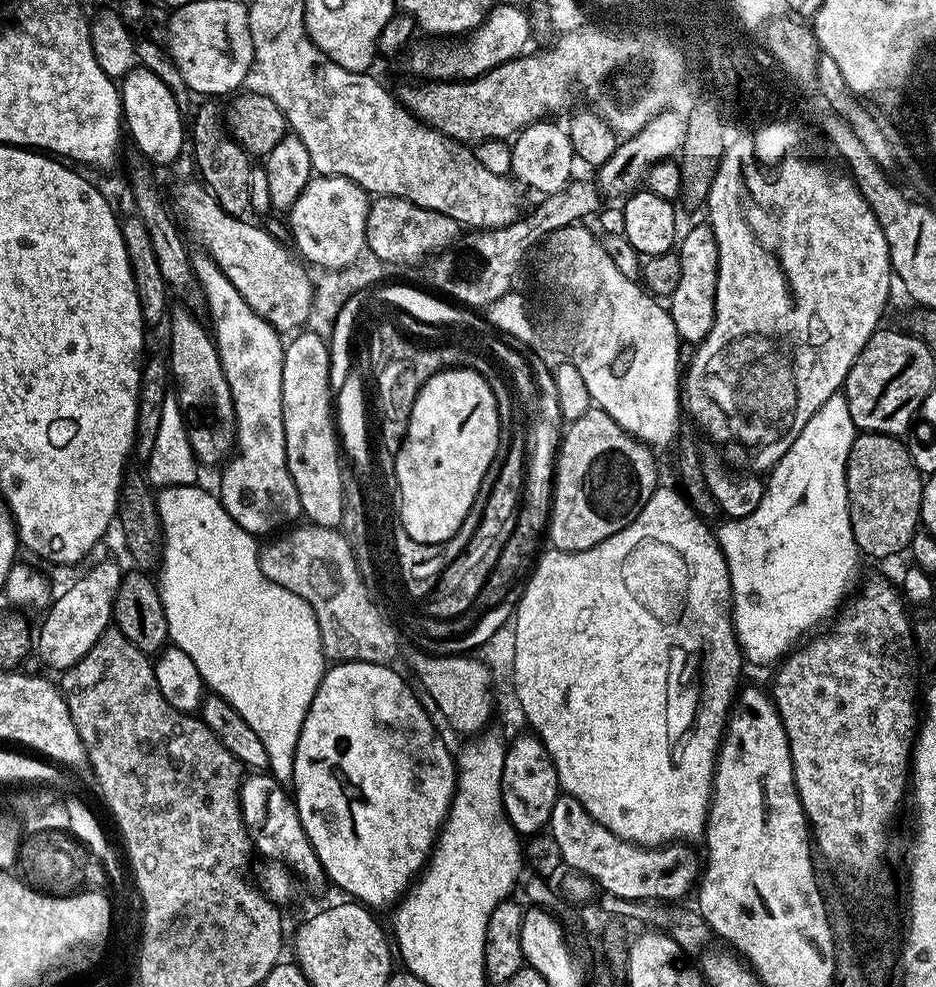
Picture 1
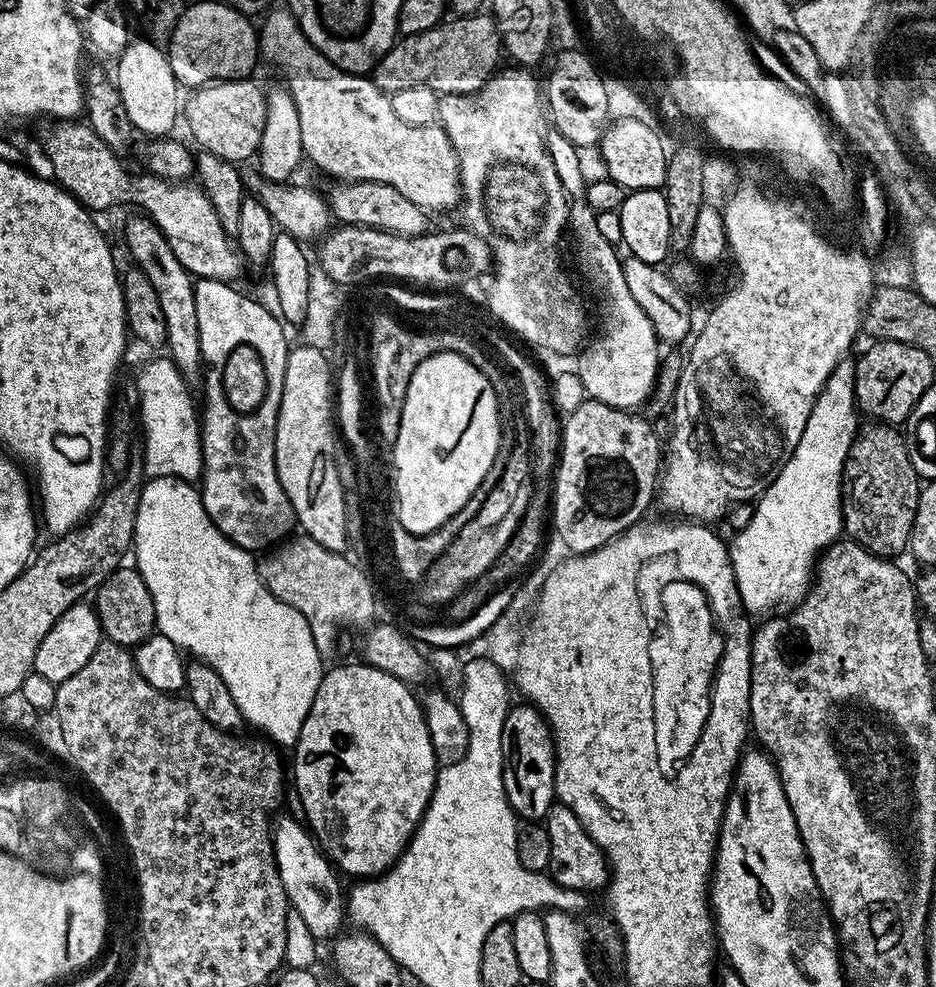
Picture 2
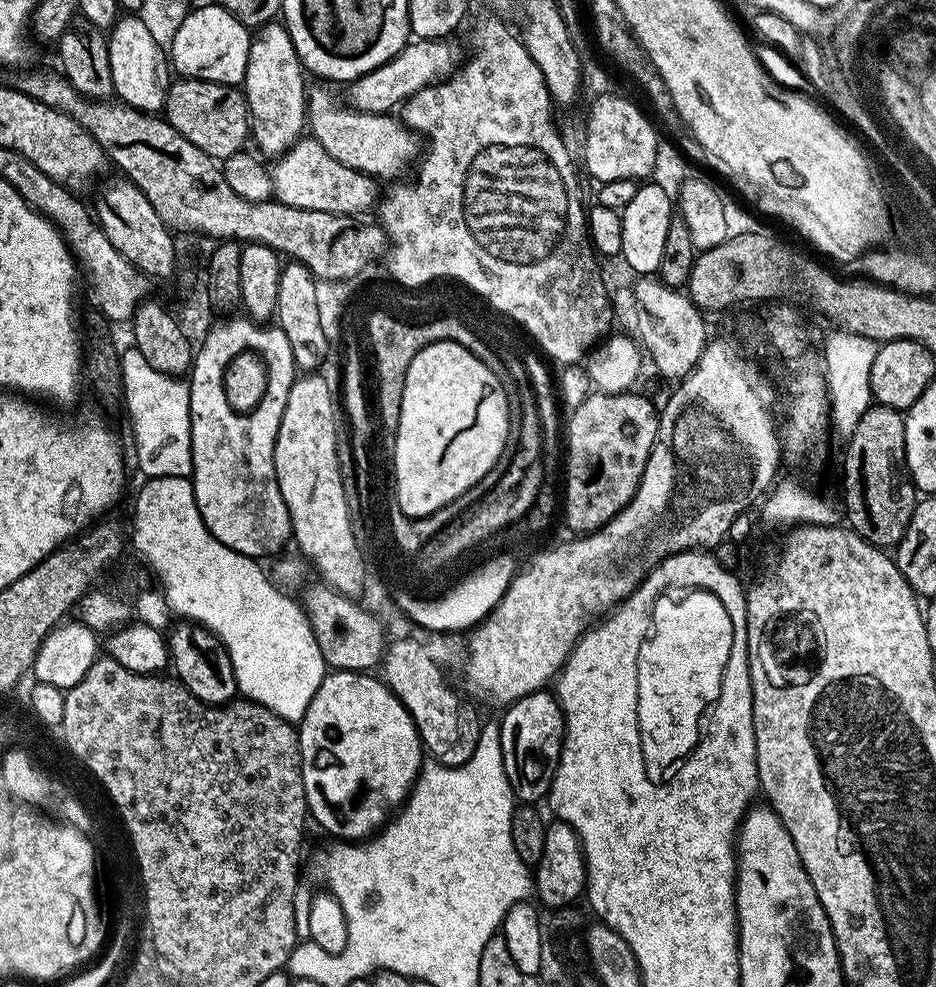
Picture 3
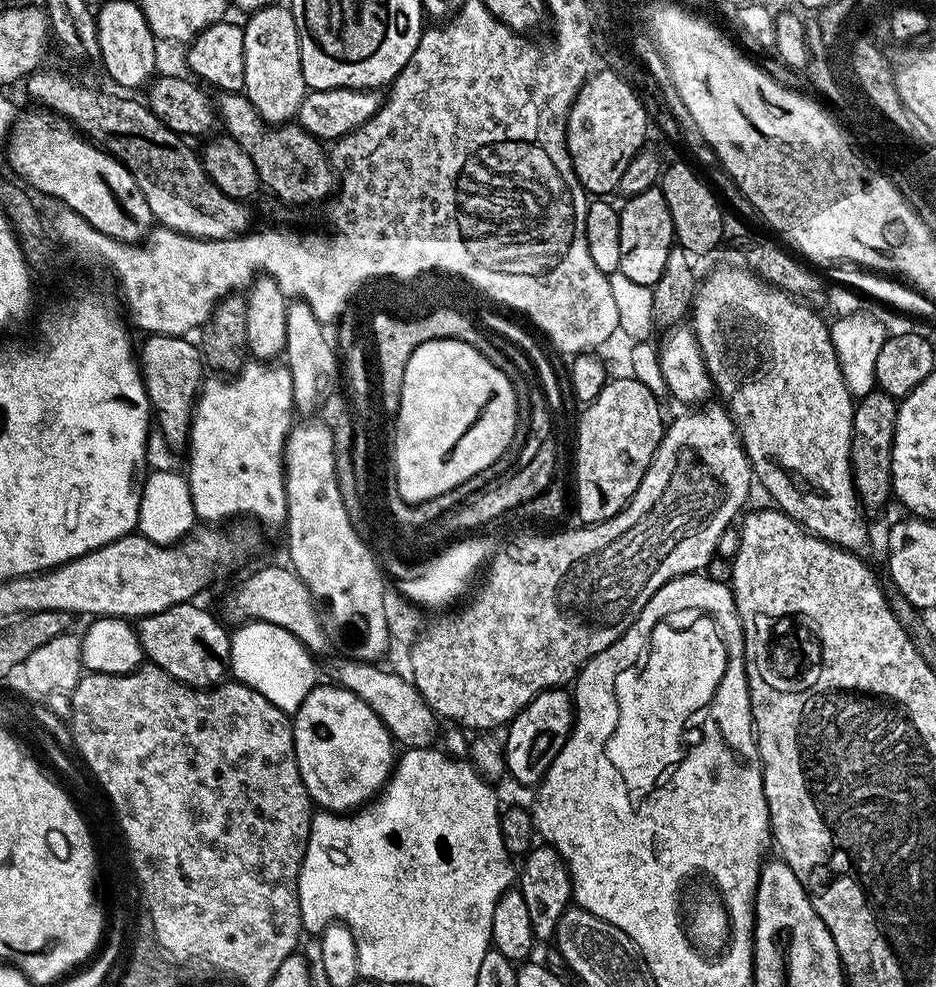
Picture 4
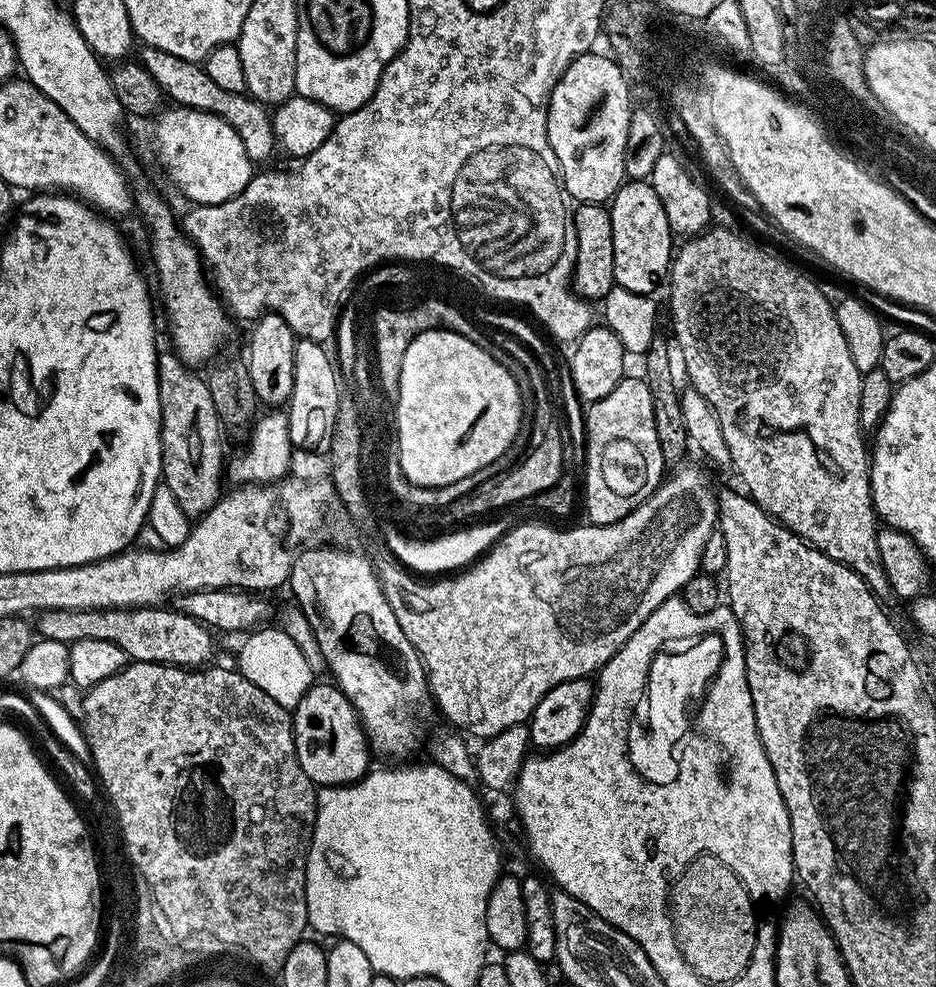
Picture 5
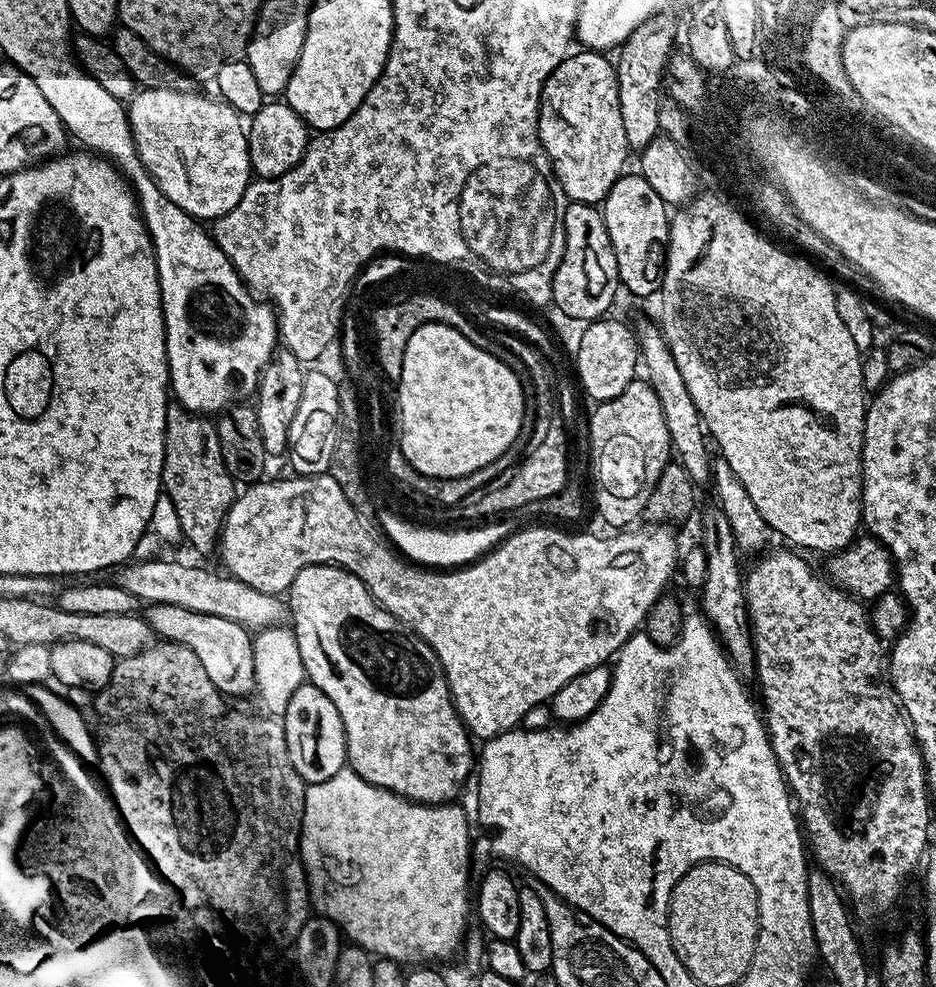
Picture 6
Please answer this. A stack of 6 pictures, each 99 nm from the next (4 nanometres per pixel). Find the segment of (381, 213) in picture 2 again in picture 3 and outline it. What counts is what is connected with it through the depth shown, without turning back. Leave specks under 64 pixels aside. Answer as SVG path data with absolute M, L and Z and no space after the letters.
M311 138L300 139L284 155L275 157L273 164L276 165L270 168L272 190L275 199L286 206L359 217L364 214L360 212L368 212L371 208L373 211L382 196L381 185L373 177L338 162L338 158L330 158L330 154Z

